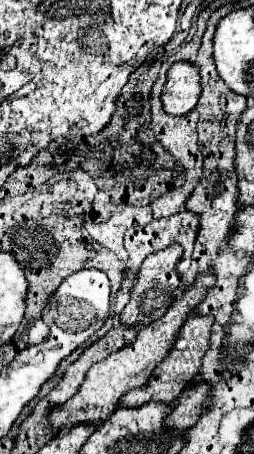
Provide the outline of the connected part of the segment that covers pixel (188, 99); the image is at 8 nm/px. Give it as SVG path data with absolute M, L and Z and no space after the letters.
M175 62L167 72L167 82L161 94L165 112L183 116L191 112L201 96L201 76L191 62Z

